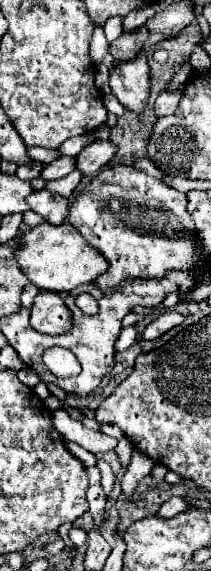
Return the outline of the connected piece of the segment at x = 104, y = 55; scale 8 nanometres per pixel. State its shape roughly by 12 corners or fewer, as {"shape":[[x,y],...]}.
{"shape":[[96,26],[89,55],[97,64],[108,58],[108,42],[103,28]]}

